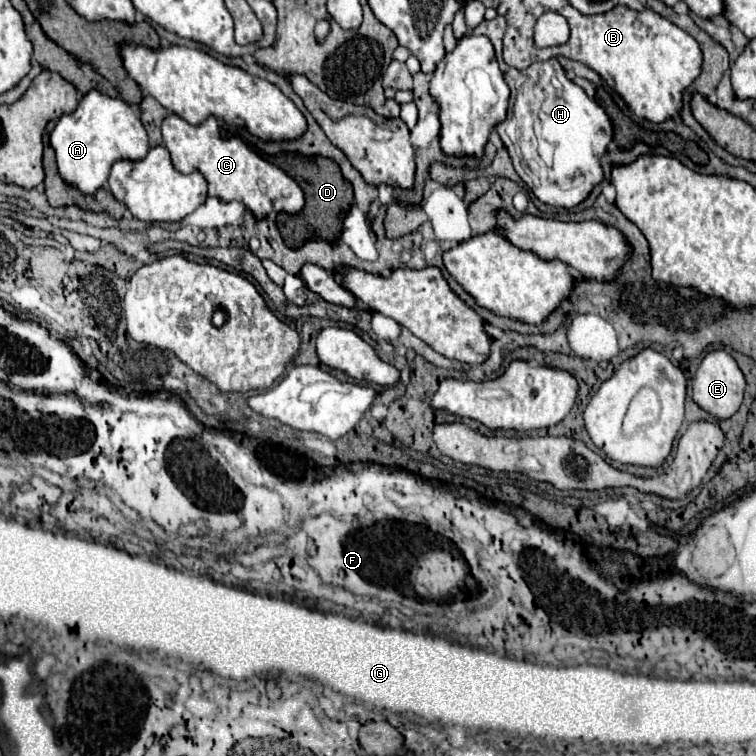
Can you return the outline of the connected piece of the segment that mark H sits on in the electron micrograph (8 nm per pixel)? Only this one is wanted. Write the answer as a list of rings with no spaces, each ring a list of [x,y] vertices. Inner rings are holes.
[[[502,17],[484,21],[474,29],[476,35],[490,37],[504,79],[510,89],[516,89],[514,109],[510,117],[496,127],[496,131],[508,147],[516,173],[542,203],[554,207],[574,207],[588,197],[596,183],[602,181],[602,167],[598,157],[612,141],[612,123],[604,109],[594,99],[590,99],[584,89],[566,77],[562,65],[556,59],[534,63],[524,71],[506,67],[502,61],[504,31],[506,21]],[[520,79],[524,79],[522,85],[518,85]]]

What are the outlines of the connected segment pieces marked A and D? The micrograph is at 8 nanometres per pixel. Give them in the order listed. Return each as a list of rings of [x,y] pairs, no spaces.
[[[96,89],[82,95],[72,113],[66,113],[58,119],[50,135],[50,145],[56,151],[56,163],[62,179],[84,195],[94,195],[106,183],[114,161],[142,159],[150,149],[138,107],[118,97],[106,97]]]
[[[290,153],[290,155],[274,155],[270,157],[272,163],[282,167],[304,191],[306,205],[302,213],[298,215],[288,215],[280,213],[278,215],[278,229],[282,239],[286,241],[288,247],[300,247],[306,239],[332,239],[340,233],[344,213],[348,213],[354,195],[352,195],[352,185],[342,177],[340,167],[336,161],[328,157],[304,157],[300,153]]]

